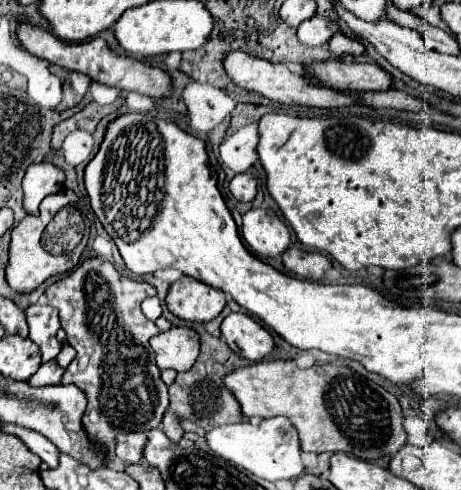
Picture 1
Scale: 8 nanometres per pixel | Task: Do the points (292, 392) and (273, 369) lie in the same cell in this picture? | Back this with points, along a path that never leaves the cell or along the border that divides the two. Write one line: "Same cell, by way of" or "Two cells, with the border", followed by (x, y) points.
Same cell, by way of (273, 390)

